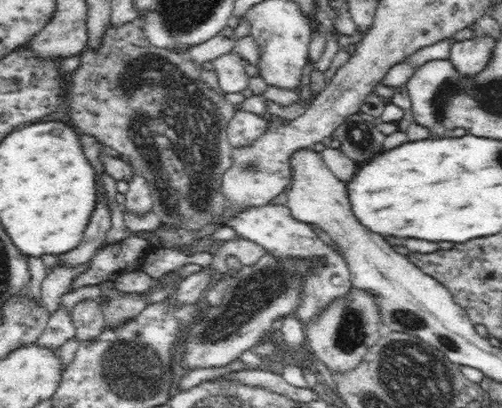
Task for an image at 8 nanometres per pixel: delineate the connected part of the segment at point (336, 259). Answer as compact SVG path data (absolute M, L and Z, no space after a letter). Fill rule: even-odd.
M267 204L256 208L245 208L226 221L239 238L251 240L261 246L265 254L277 260L304 260L311 258L311 269L303 275L301 303L295 317L304 324L313 321L321 310L333 300L344 298L352 290L351 272L341 254L327 246L313 232L312 224L297 221L286 204Z

